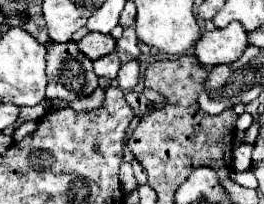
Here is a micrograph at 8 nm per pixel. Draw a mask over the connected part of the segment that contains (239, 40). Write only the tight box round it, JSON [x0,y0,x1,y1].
[194,21,248,67]

